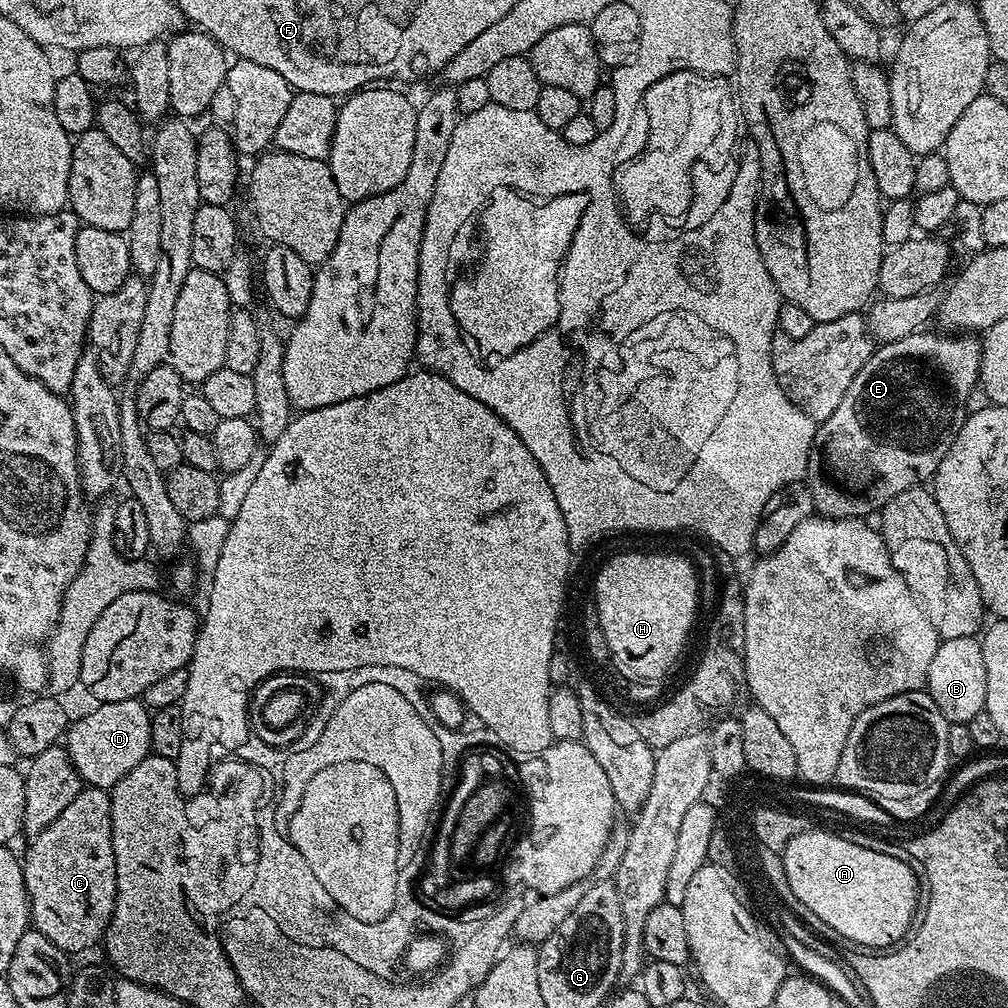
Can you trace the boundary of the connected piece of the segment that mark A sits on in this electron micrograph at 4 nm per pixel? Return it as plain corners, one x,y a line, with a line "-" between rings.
813,830
798,834
798,838
791,840
784,848
782,857
789,893
792,896
796,895
797,902
802,907
809,908
808,912
816,920
834,926
838,934
846,934
846,938
862,945
865,950
891,949
909,935
918,912
918,904
916,908
918,876
910,870
910,866
906,866
906,862
898,862
898,858
890,858
890,854
878,854
876,850
866,850
866,846
856,846
854,842
832,830

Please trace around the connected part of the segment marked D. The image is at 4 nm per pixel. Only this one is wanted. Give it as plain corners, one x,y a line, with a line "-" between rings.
139,699
122,702
103,702
95,705
93,712
81,720
73,719
66,733
66,747
81,781
90,788
111,790
118,781
126,778
138,762
145,760
152,752
150,742
149,709

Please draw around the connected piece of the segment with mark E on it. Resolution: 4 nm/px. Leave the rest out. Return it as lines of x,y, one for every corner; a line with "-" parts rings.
921,330
902,338
898,342
880,344
866,362
866,366
862,366
862,370
858,370
858,374
854,374
854,382
850,382
846,394
842,394
842,403
835,408
834,414
830,414
830,418
819,421
812,443
812,453
808,459
808,475
806,477
806,483
811,488
812,497
816,503
815,511
819,515
832,516
836,520
847,516
863,518
870,511
885,508
890,502
890,498
902,494
902,490
921,487
925,482
931,481
935,477
946,450
950,450
958,430
965,422
966,411
964,412
964,407
968,404
968,391
977,387
980,376
981,341
972,334
941,334
939,331
936,331
937,333
928,331

